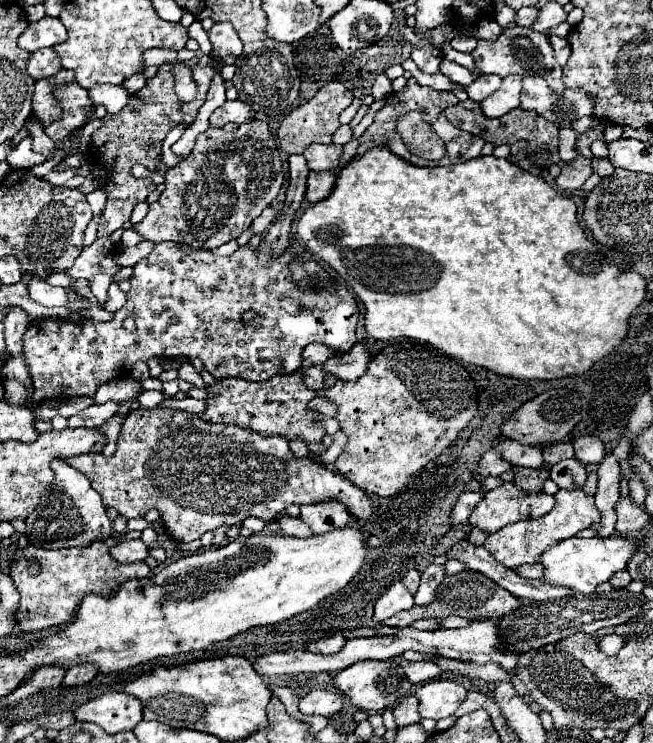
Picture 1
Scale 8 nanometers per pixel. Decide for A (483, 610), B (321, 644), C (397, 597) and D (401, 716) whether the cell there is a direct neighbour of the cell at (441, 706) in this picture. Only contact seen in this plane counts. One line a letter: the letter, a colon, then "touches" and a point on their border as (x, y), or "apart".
A: apart
B: apart
C: apart
D: touches (417, 704)

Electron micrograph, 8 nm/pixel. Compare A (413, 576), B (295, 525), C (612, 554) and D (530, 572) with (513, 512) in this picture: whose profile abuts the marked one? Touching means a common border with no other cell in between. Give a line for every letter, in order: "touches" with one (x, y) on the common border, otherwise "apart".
A: apart
B: apart
C: apart
D: apart

